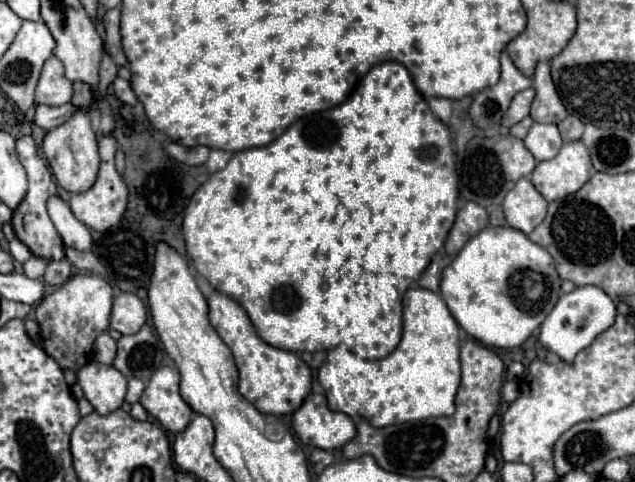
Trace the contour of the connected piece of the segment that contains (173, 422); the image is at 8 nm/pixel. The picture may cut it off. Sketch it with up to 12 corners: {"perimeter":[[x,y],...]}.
{"perimeter":[[160,367],[142,407],[166,431],[180,433],[194,411],[180,397],[176,367]]}

